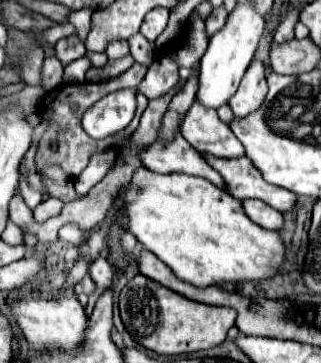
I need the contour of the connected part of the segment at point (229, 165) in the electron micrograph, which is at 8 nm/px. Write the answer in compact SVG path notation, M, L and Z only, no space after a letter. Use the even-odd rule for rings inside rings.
M206 154L202 156L204 160L208 160L208 164L214 170L222 174L226 182L226 192L230 192L230 196L238 200L258 198L280 212L290 210L294 206L296 196L284 188L276 188L268 184L246 156L232 158L232 160L220 160L216 156L206 156Z

